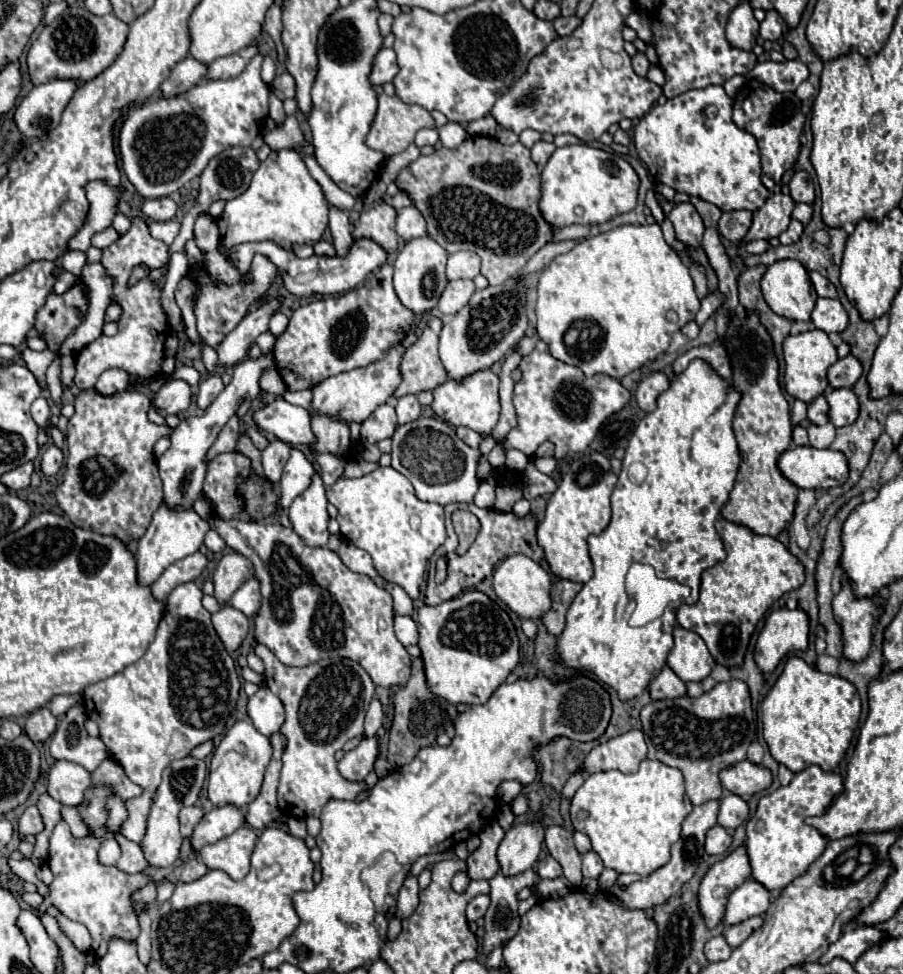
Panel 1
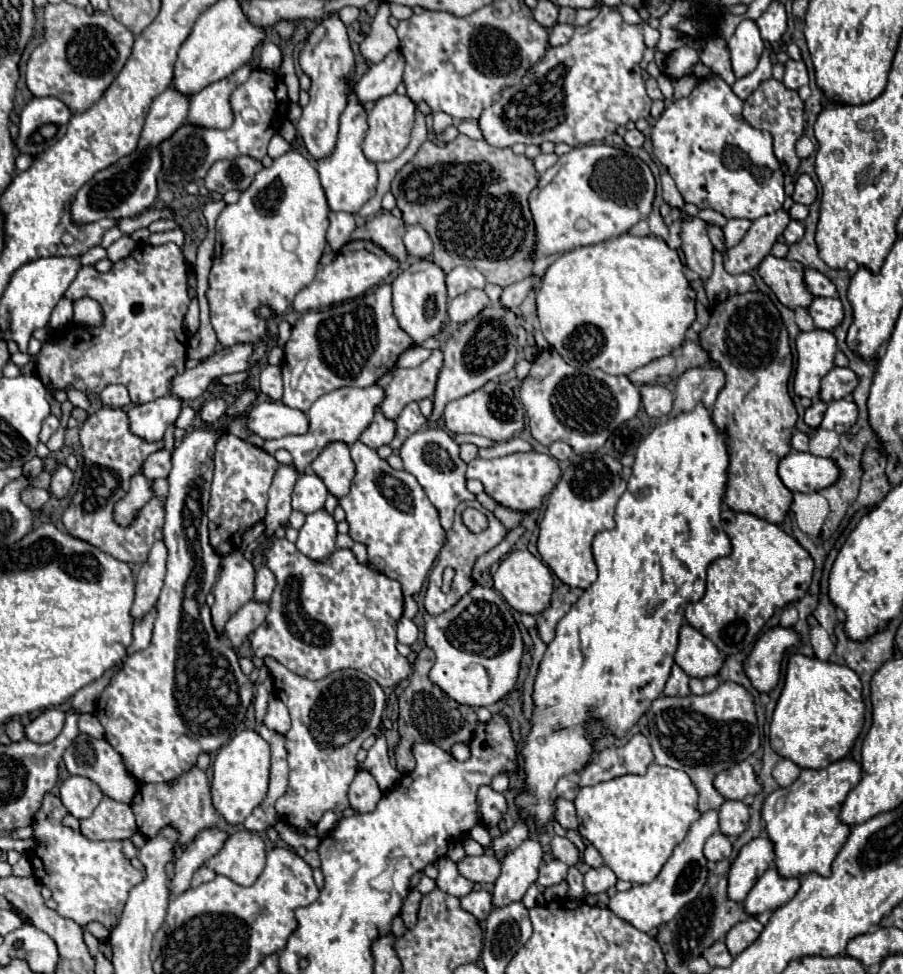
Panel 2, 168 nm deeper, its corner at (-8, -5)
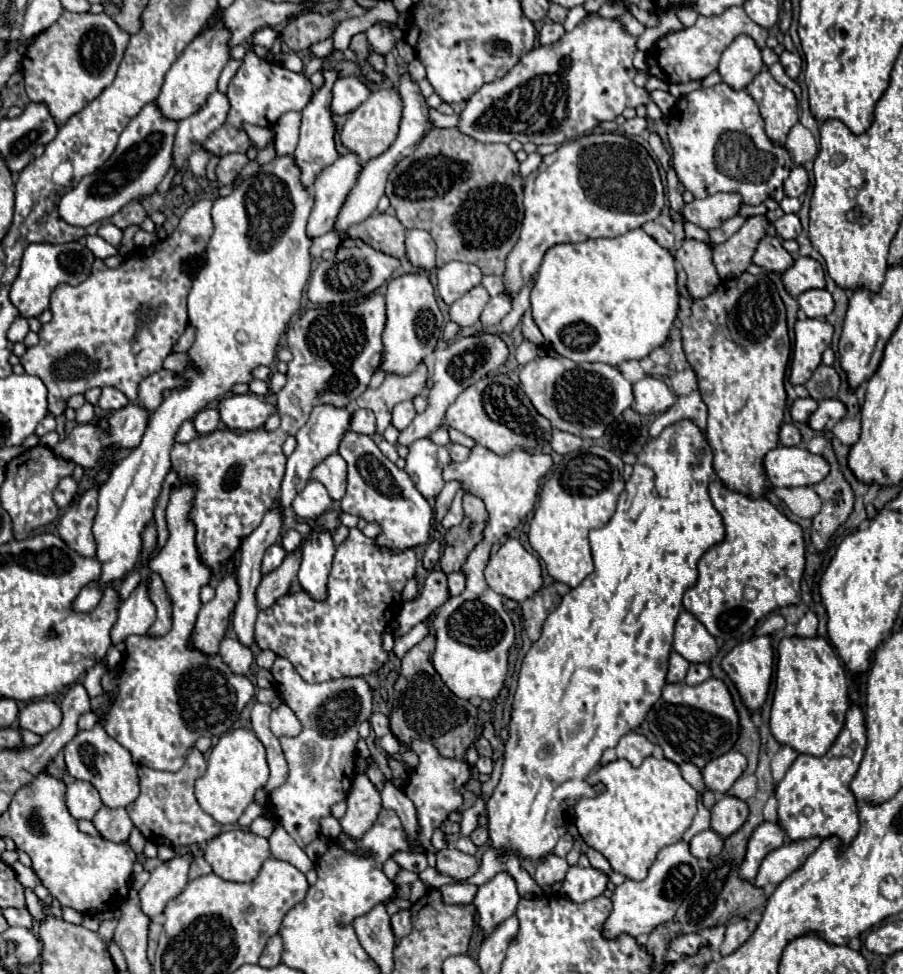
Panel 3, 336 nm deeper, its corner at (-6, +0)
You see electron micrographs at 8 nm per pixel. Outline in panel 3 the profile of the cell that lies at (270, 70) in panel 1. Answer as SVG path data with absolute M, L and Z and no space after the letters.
M262 28L260 32L254 34L254 40L252 40L252 42L254 42L256 46L262 46L262 48L268 48L268 50L270 50L270 46L274 44L276 38L278 38L278 34L276 34L272 28Z

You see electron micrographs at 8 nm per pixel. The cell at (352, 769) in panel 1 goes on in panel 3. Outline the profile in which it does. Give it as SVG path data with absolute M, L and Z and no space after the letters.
M358 774L352 782L346 804L348 810L340 820L342 832L350 838L360 838L360 834L370 830L372 822L376 822L378 818L378 812L382 808L380 790L370 782L366 774Z

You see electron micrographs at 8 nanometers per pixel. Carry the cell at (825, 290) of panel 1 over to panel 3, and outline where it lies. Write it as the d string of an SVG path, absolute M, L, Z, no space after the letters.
M804 256L796 258L794 266L782 274L782 280L784 280L786 290L792 296L800 296L802 292L812 290L812 288L826 288L824 270L820 262L812 258L804 258Z

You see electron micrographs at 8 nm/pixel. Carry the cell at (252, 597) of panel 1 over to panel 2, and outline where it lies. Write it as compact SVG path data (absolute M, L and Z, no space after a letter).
M262 565L258 571L256 571L256 581L254 581L254 599L256 601L270 601L270 595L276 587L276 579L274 579L274 573Z

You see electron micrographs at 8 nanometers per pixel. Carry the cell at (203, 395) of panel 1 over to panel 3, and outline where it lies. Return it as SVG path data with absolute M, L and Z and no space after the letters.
M204 408L202 412L196 414L194 418L194 428L200 432L200 434L210 434L218 428L220 424L220 412L216 408Z

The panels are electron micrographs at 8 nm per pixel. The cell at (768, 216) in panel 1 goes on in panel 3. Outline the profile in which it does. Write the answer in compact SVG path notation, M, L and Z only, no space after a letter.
M764 214L750 216L732 238L728 238L724 244L718 244L712 250L714 266L722 280L736 278L746 272L746 268L752 264L752 256L760 240L766 236L768 226L770 226L770 220Z

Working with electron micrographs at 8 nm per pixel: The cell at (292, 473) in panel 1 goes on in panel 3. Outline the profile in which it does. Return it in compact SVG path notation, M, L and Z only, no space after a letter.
M308 480L304 490L294 498L292 508L302 518L316 518L324 514L324 510L332 504L332 498L328 496L326 488L318 480Z

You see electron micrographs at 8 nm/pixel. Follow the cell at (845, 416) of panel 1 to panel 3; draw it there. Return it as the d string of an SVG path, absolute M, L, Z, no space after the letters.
M838 398L824 400L818 404L818 410L810 416L808 424L816 432L830 432L836 422L840 422L846 416L846 404L840 402Z

